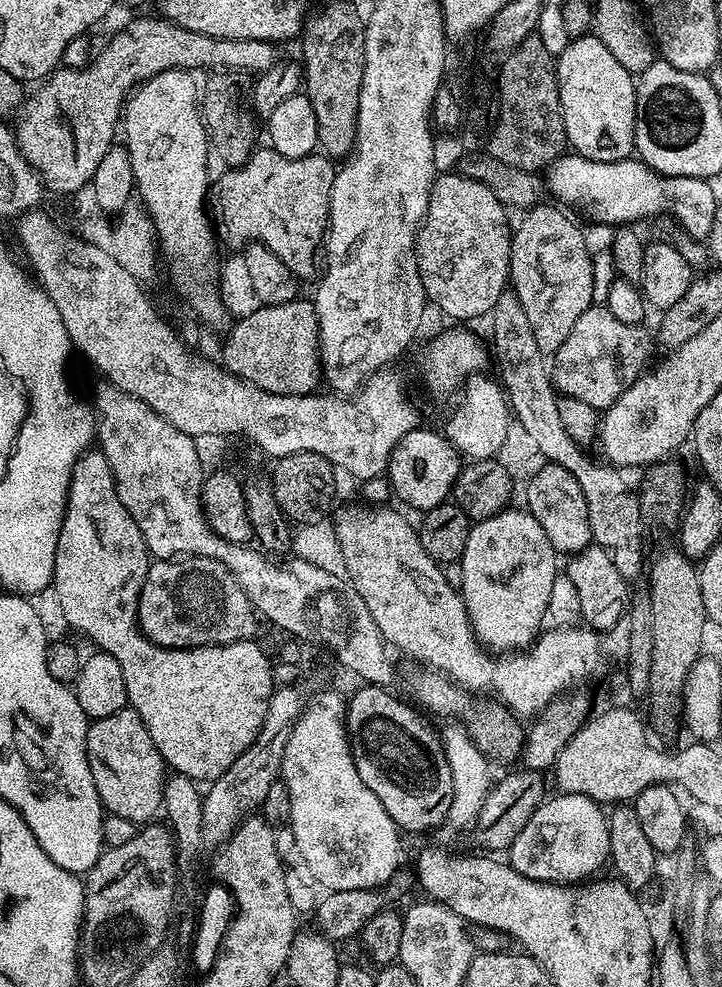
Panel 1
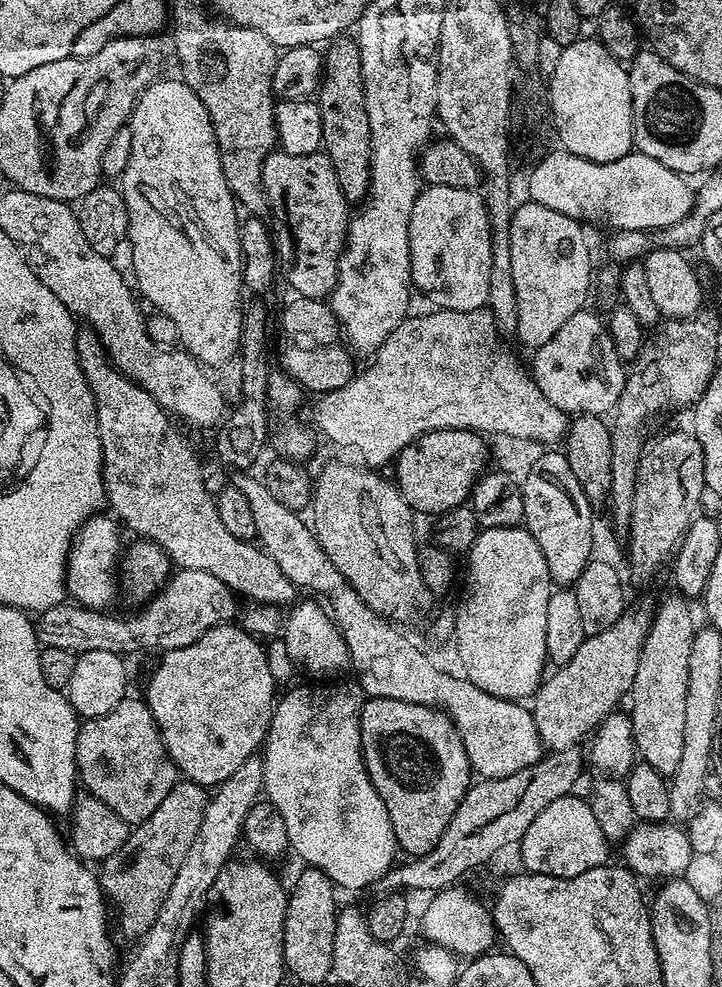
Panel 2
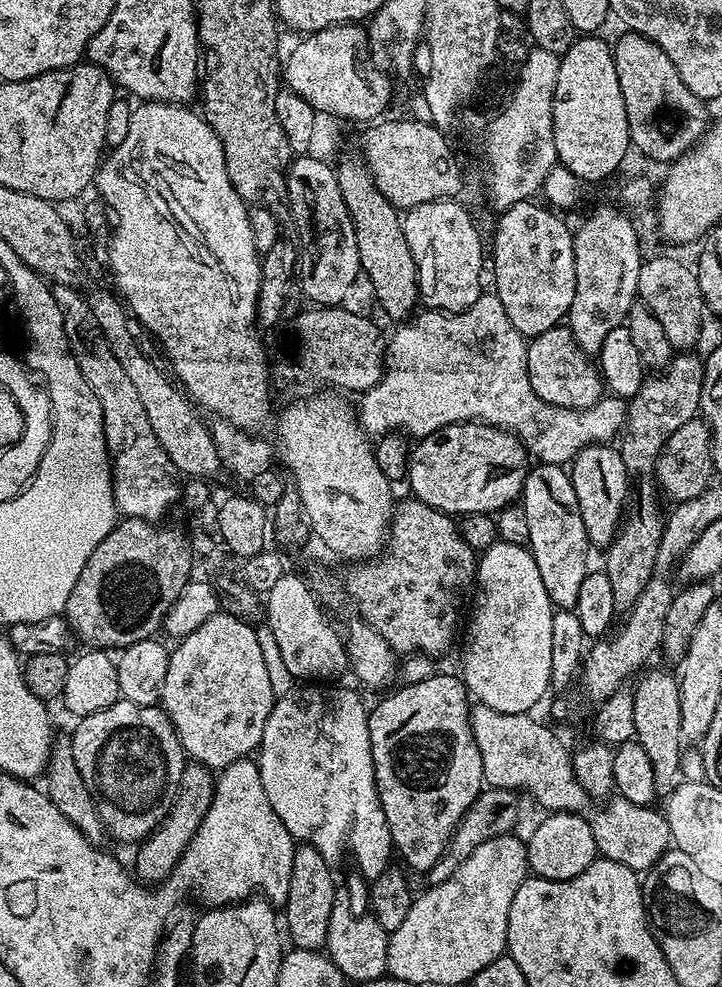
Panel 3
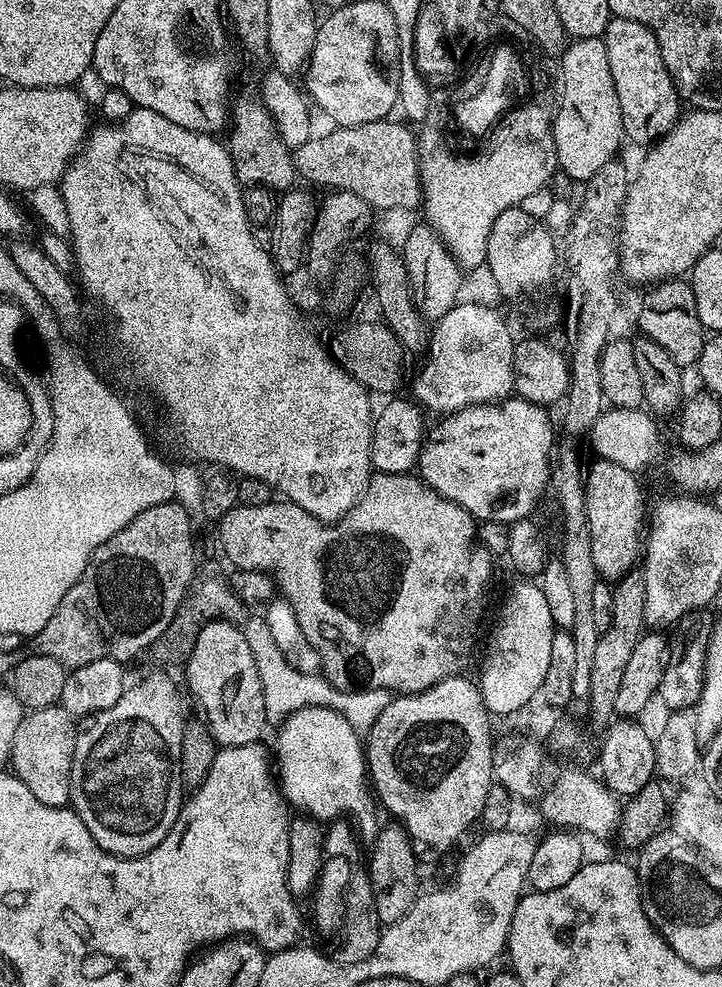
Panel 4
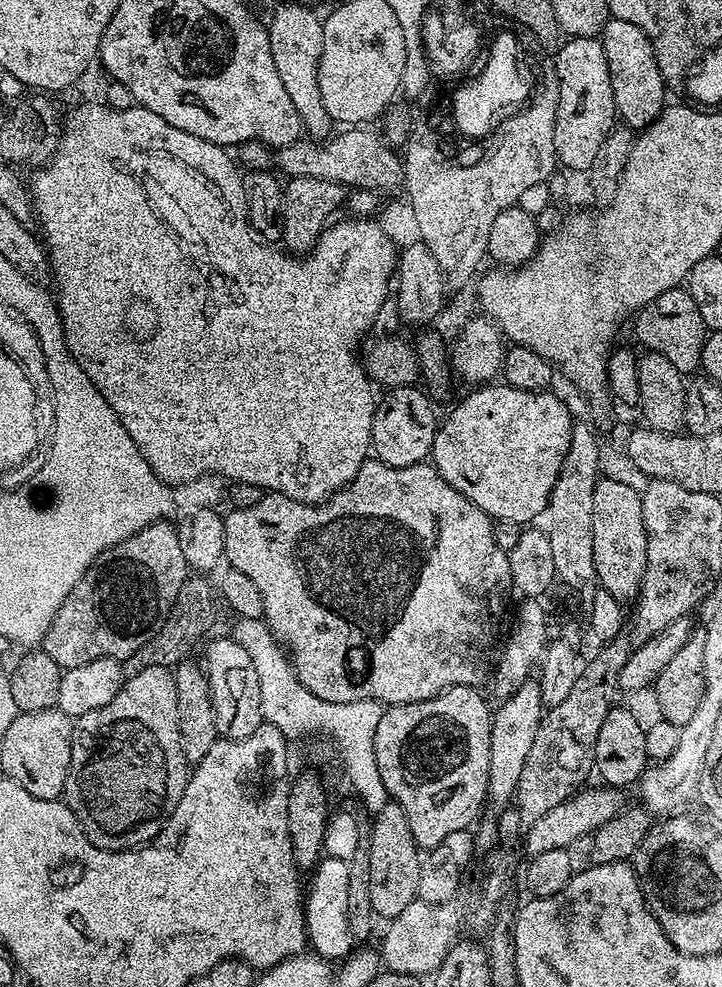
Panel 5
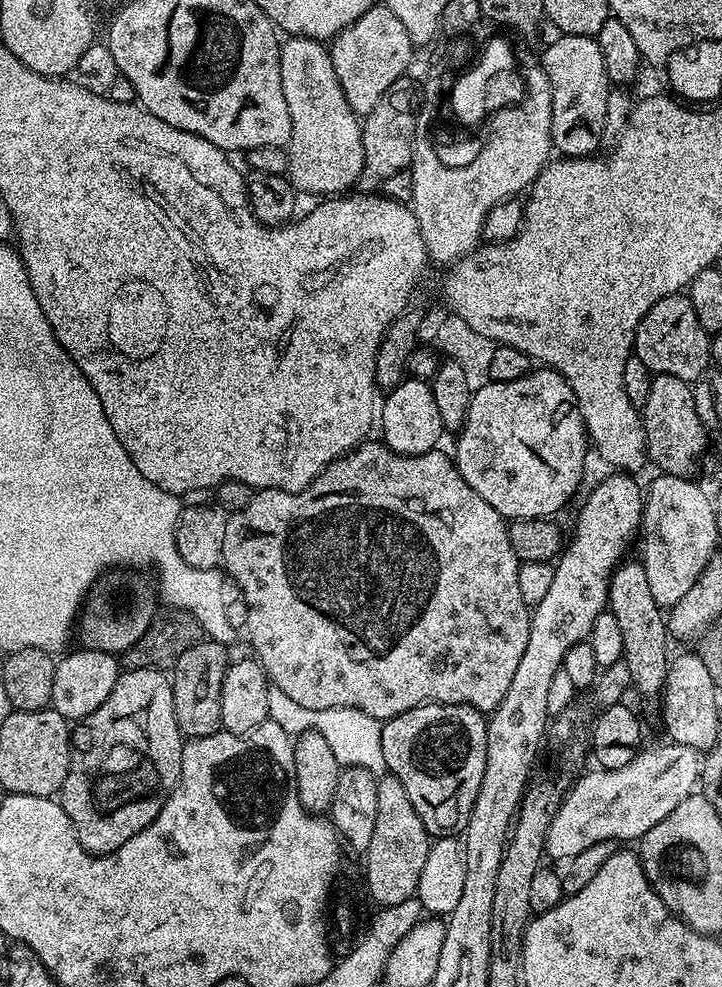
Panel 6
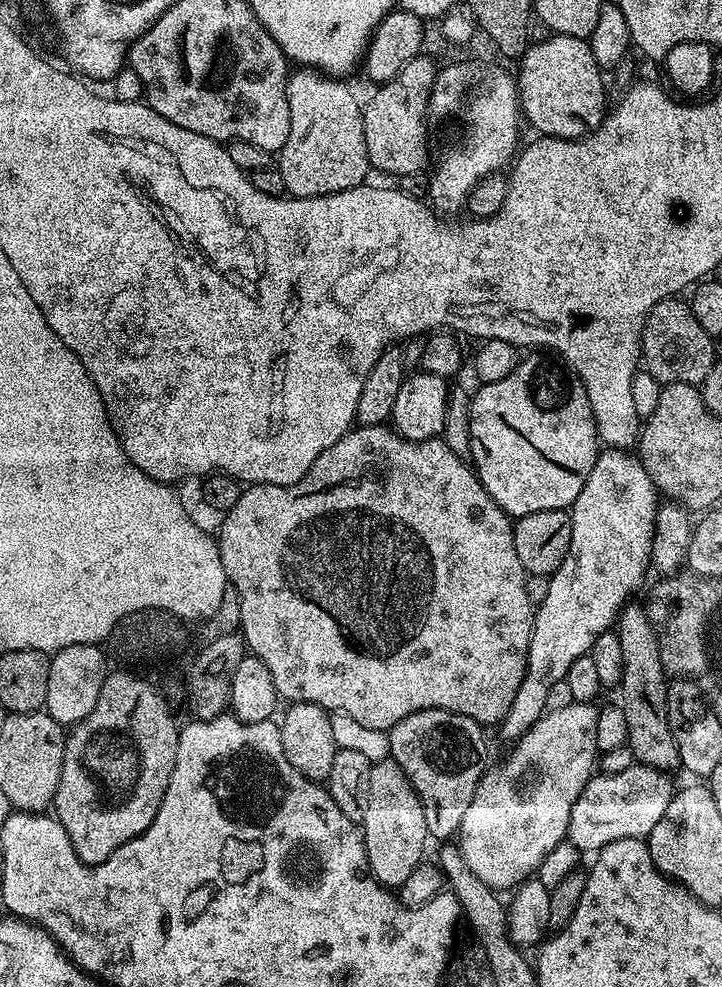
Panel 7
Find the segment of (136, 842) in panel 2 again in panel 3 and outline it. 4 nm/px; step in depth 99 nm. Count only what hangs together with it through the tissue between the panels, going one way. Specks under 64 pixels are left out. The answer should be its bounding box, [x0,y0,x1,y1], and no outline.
[134,763,216,882]

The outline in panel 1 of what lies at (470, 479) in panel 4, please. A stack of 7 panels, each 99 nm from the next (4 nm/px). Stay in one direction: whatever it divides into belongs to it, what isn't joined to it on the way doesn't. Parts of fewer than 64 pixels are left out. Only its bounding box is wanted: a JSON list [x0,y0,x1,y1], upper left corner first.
[388,426,462,514]

